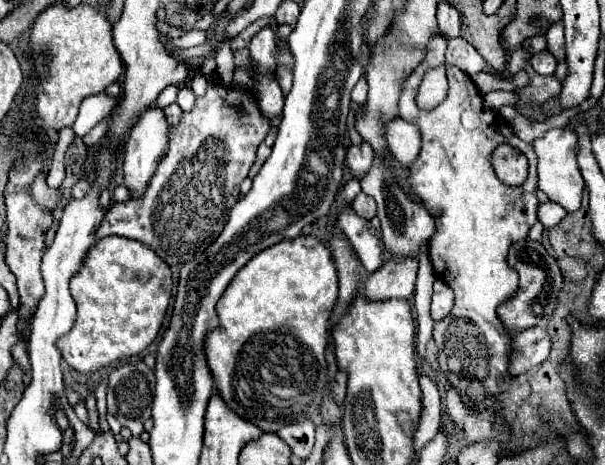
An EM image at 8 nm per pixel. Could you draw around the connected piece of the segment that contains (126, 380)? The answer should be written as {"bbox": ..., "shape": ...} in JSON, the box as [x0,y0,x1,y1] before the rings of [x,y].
{"bbox":[107,361,155,437],"shape":[[[143,361],[125,363],[125,365],[117,367],[117,369],[109,375],[107,411],[113,413],[113,415],[119,419],[119,423],[121,423],[123,427],[131,429],[131,433],[133,433],[135,437],[139,437],[141,431],[143,431],[145,419],[151,417],[153,393],[155,393],[155,373],[153,373],[153,369],[149,369]]]}

